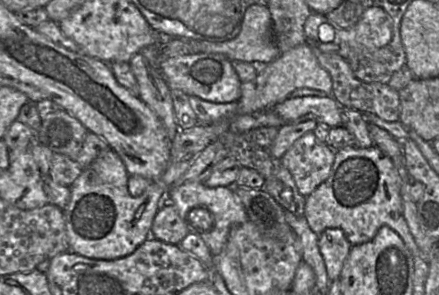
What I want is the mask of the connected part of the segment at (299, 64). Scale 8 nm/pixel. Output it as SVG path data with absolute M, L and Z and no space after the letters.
M302 44L281 53L274 61L262 65L253 80L241 84L241 96L237 101L238 114L252 114L270 109L287 99L293 91L301 88L319 90L331 96L332 86L330 74L320 65L310 46Z

